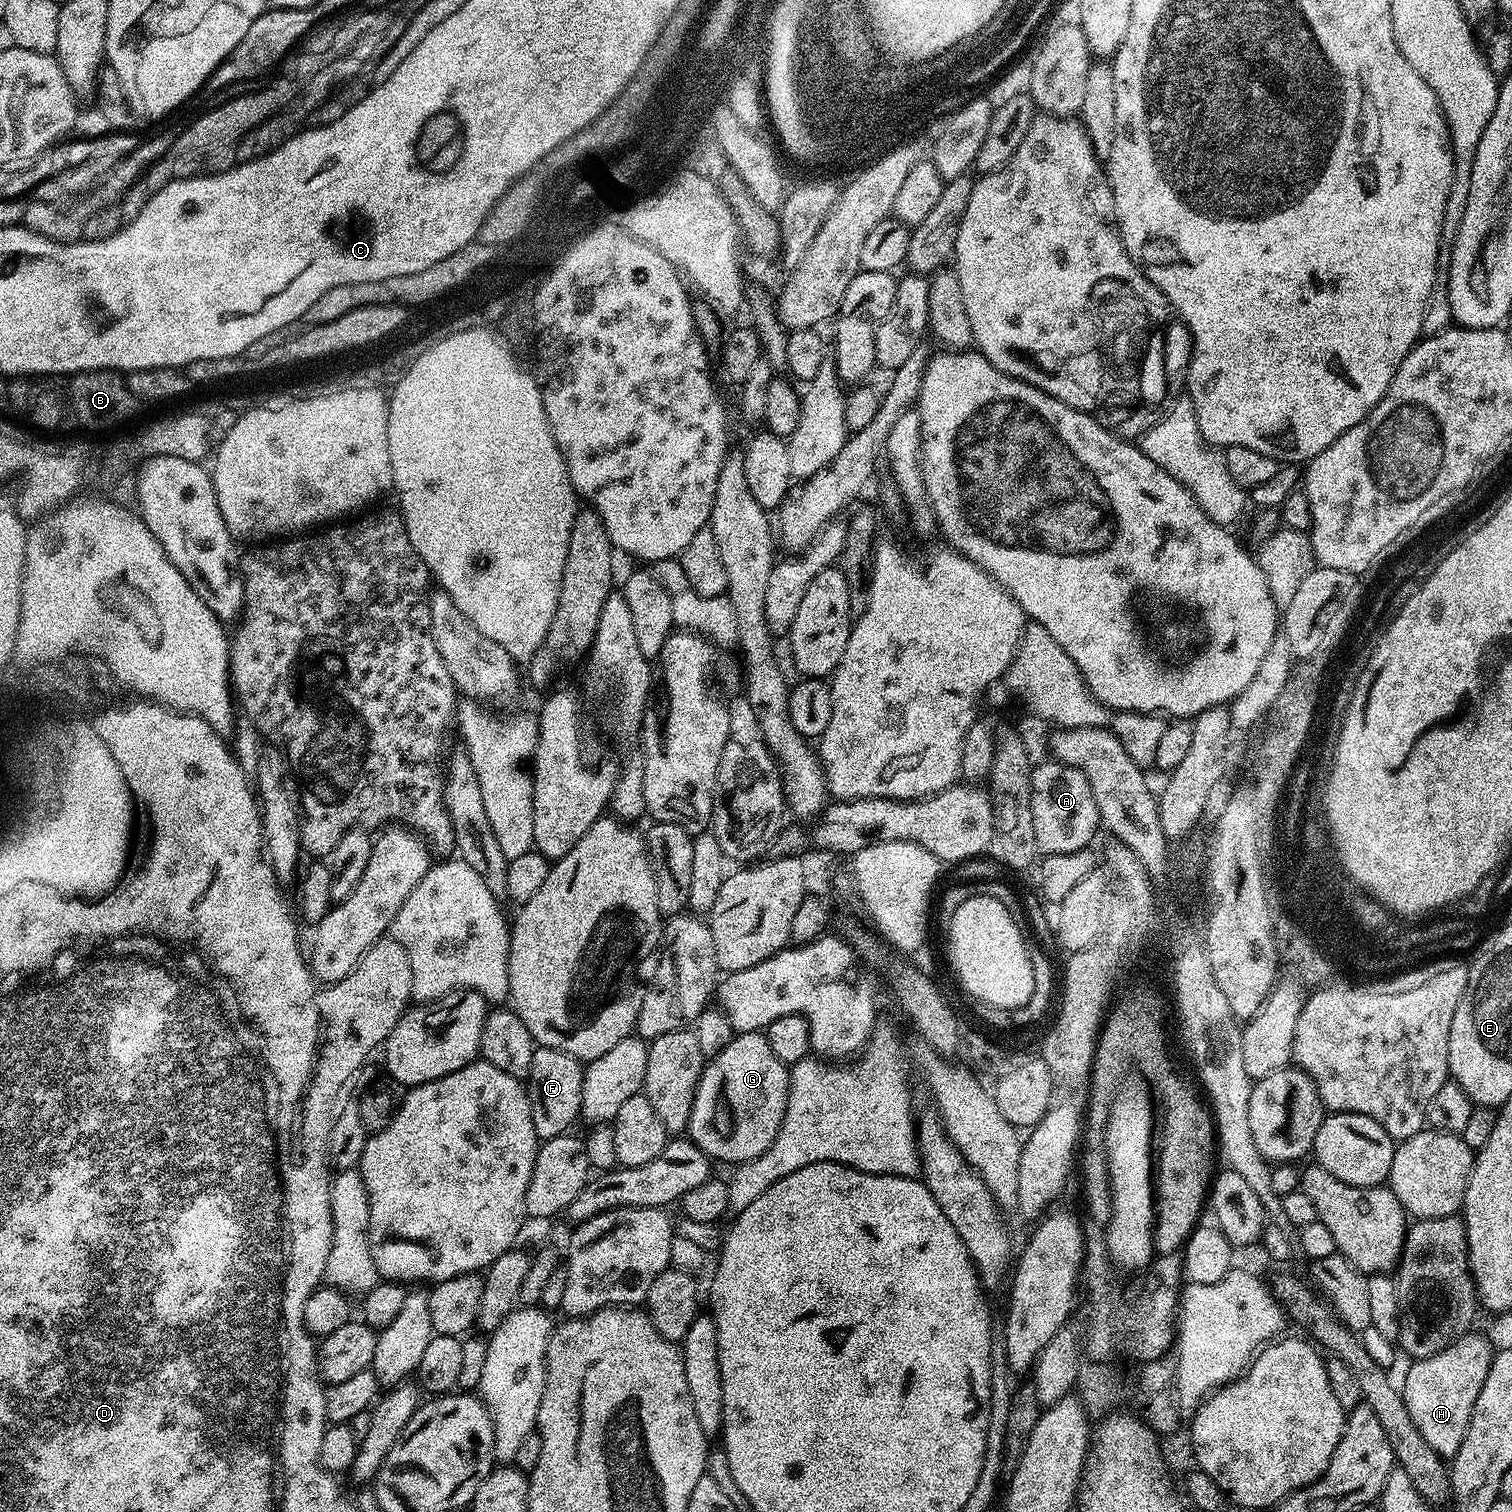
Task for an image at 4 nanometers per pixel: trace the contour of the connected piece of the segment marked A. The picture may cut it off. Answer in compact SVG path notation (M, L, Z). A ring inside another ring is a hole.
M1047 758L1035 765L1032 770L1032 793L1030 794L1030 810L1034 814L1034 838L1036 847L1044 854L1070 854L1074 850L1089 847L1096 836L1096 827L1101 827L1100 811L1096 805L1094 794L1090 790L1090 782L1082 770L1064 764L1055 758Z

